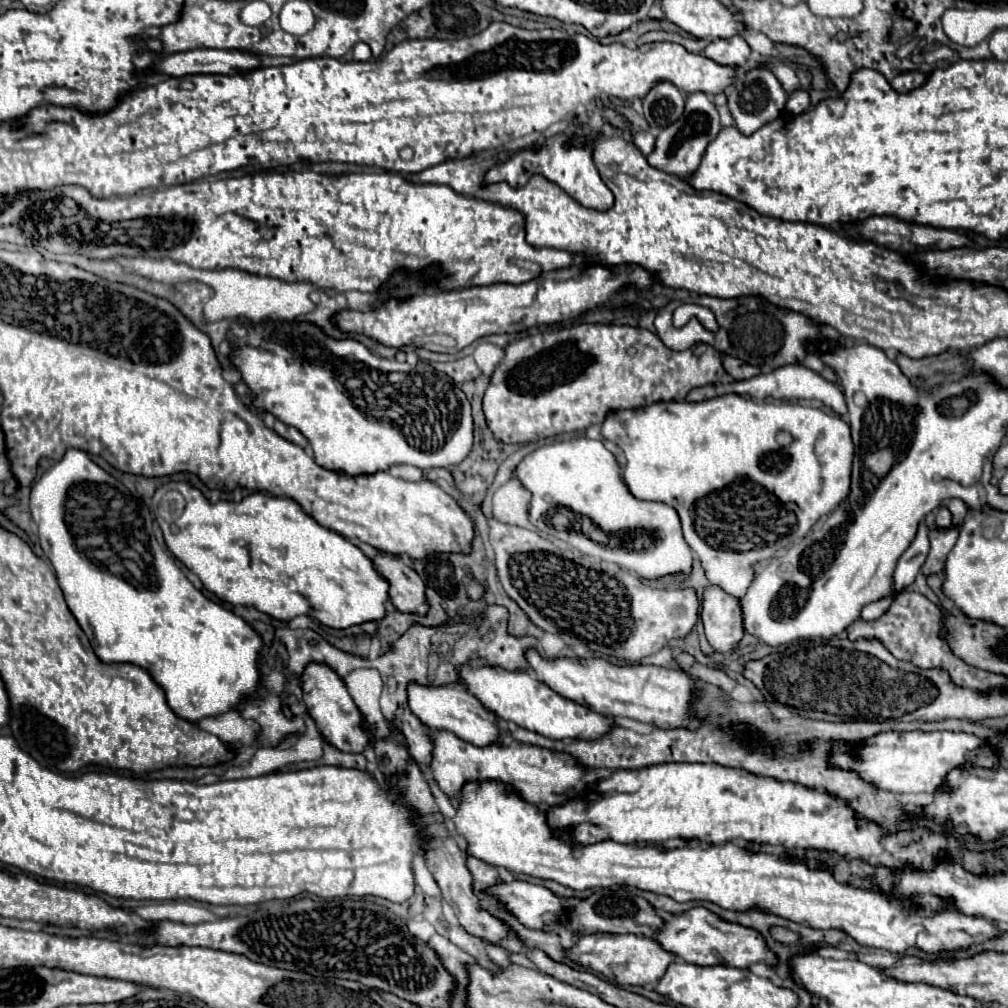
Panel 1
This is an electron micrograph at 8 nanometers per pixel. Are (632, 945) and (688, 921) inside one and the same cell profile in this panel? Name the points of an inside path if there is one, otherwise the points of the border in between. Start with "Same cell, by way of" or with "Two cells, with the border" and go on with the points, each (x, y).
Two cells, with the border (654, 938), (661, 945), (661, 948), (663, 948), (663, 950), (667, 950), (667, 952), (671, 952), (671, 954), (674, 954), (674, 957), (676, 959)

